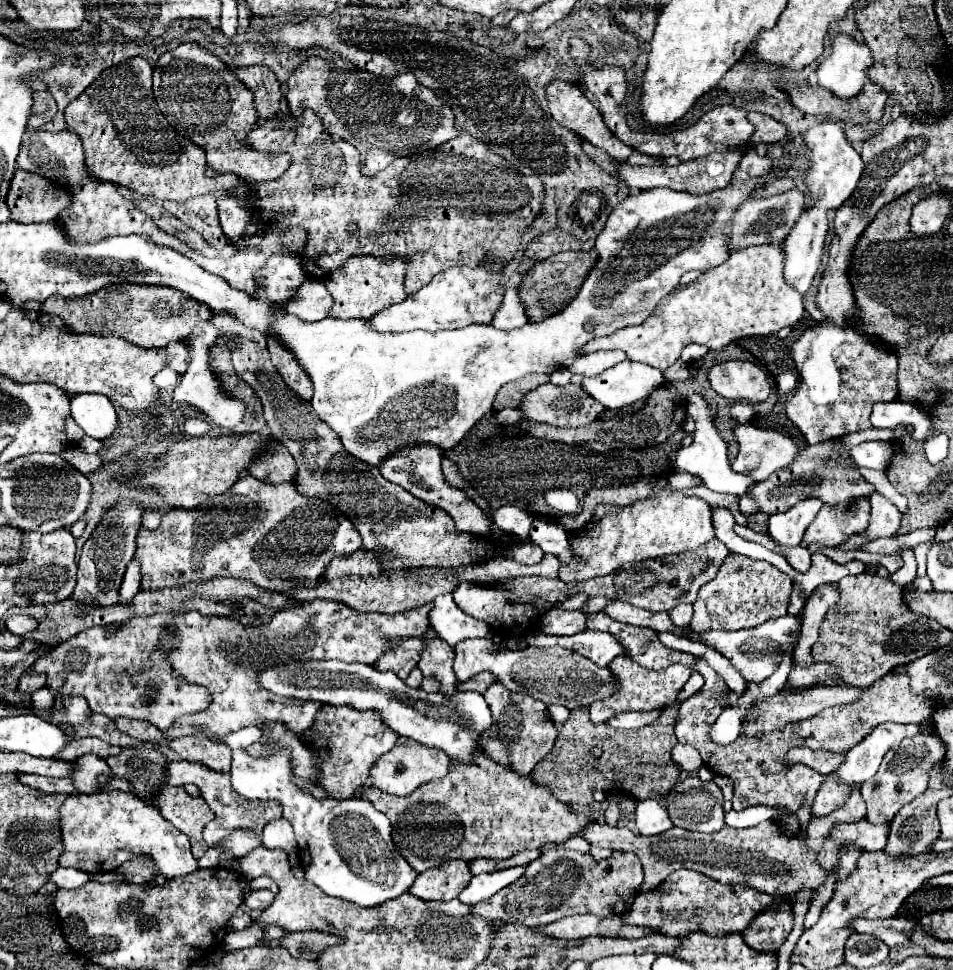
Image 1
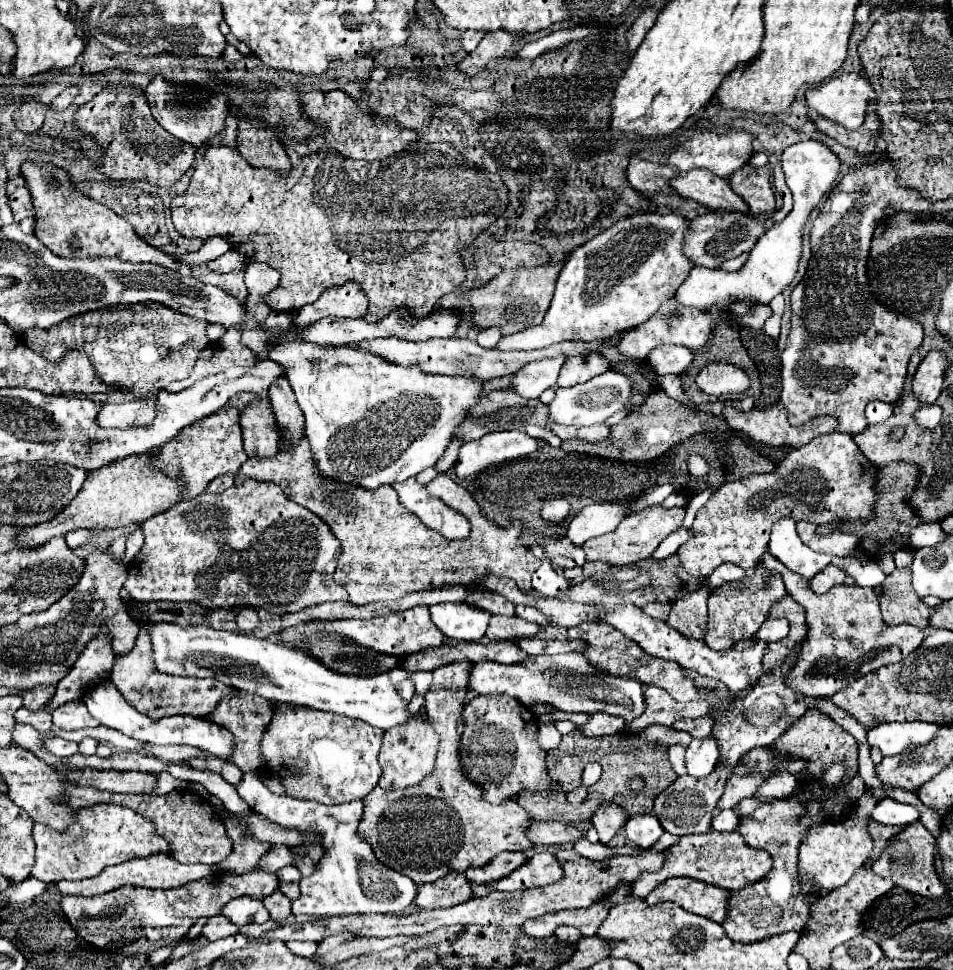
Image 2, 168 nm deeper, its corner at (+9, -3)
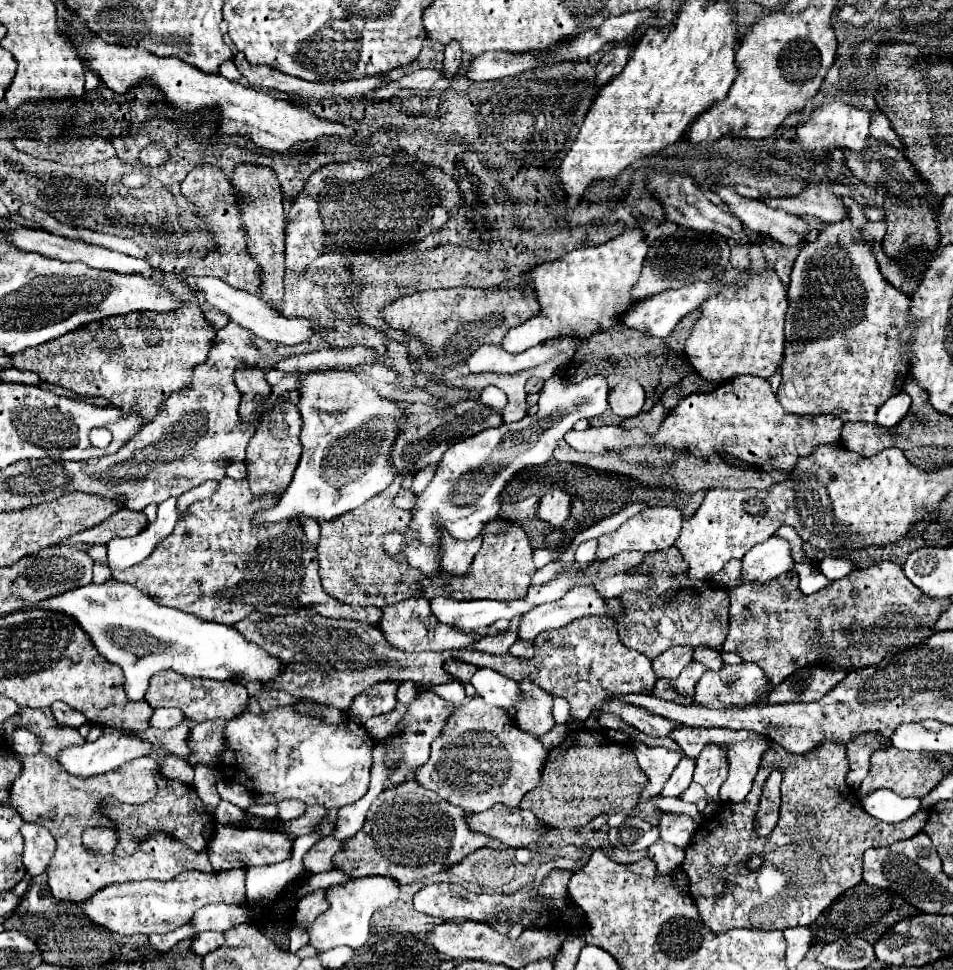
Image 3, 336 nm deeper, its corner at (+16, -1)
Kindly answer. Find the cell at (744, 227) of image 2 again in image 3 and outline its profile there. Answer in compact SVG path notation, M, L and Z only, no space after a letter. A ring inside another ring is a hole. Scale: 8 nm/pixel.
M680 227L676 233L664 239L654 239L650 243L650 251L644 259L640 279L630 287L630 299L642 301L668 289L678 289L682 285L690 285L696 281L708 281L712 279L712 275L724 273L728 267L728 243L724 237L716 233L702 233Z

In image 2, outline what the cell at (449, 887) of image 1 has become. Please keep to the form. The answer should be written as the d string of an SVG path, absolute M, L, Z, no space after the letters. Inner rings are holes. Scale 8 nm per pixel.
M449 871L445 877L423 883L417 891L415 905L421 909L439 909L439 907L453 907L471 899L471 885L459 871Z

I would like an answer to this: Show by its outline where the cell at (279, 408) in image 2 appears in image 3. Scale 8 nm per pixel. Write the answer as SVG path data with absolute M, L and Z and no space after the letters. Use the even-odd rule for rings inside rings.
M286 401L280 403L276 409L272 409L268 415L264 415L264 419L260 421L256 435L250 439L246 447L246 467L248 467L246 479L250 483L250 491L256 497L280 495L282 491L288 489L302 455L300 429L302 429L300 411L296 405Z

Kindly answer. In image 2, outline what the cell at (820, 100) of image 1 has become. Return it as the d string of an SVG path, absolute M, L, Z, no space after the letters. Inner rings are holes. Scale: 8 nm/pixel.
M867 113L865 115L865 121L859 129L845 129L843 125L837 125L835 121L829 121L821 115L817 115L813 119L815 127L823 133L827 133L829 137L837 139L841 145L849 147L849 149L855 149L859 153L871 153L875 149L875 143L877 143L877 137L879 137L879 121L877 121L877 115L875 113Z

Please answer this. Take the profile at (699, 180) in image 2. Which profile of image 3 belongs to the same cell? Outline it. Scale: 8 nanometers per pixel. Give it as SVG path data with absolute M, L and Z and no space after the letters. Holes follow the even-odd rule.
M732 187L718 189L720 199L730 207L730 211L744 223L744 227L768 235L782 245L802 245L812 239L808 223L784 209L772 209L764 201L746 199L732 191Z

